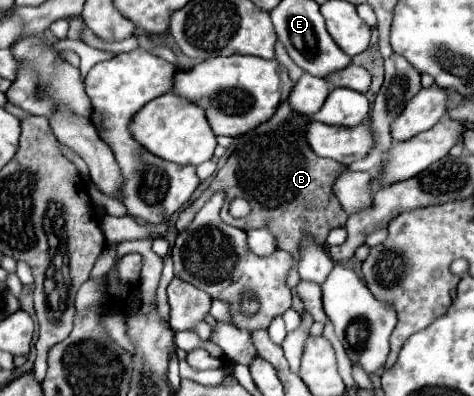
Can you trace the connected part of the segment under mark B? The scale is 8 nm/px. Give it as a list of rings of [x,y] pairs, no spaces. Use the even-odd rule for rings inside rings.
[[[283,102],[267,122],[243,134],[235,150],[227,158],[225,166],[213,176],[211,184],[201,192],[199,198],[195,198],[189,206],[185,206],[179,212],[179,218],[175,222],[177,230],[183,232],[191,224],[195,214],[201,210],[201,206],[211,198],[211,194],[223,190],[227,194],[221,210],[223,222],[229,222],[229,226],[235,226],[239,230],[267,228],[275,236],[277,248],[289,252],[293,258],[291,270],[287,274],[287,286],[295,288],[301,280],[297,272],[297,262],[299,240],[303,232],[311,232],[319,244],[325,244],[329,230],[343,226],[347,220],[347,214],[343,212],[339,200],[335,200],[335,194],[331,192],[335,176],[345,166],[329,158],[319,158],[315,156],[315,152],[311,152],[311,148],[307,148],[307,142],[303,140],[303,128],[307,126],[307,122],[309,118],[291,112],[289,102]],[[233,198],[245,198],[251,204],[249,216],[233,218],[229,214],[229,202]]]

